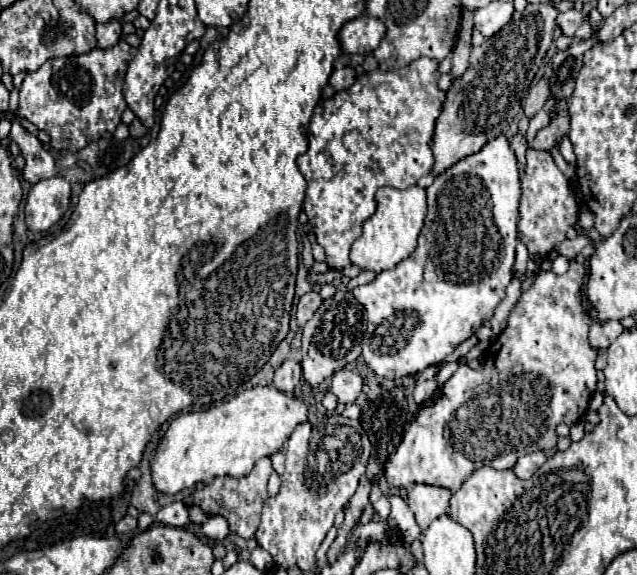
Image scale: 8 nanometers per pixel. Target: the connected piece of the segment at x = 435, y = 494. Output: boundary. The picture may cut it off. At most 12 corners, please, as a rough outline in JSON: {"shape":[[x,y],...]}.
{"shape":[[415,483],[407,505],[423,531],[447,513],[453,493]]}

